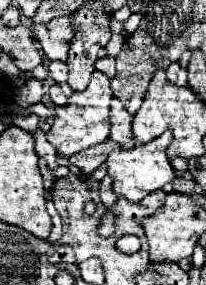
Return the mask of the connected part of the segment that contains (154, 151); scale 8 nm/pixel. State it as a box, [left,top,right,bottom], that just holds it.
[106,131,176,201]

